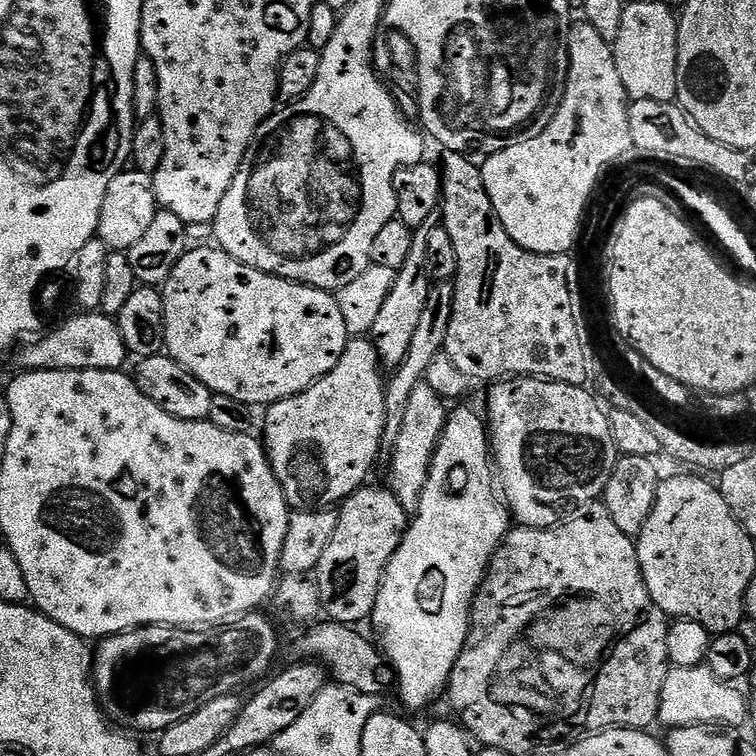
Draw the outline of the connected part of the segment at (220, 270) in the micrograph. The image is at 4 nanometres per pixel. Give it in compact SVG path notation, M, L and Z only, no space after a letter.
M219 246L189 247L178 262L178 266L174 266L170 278L163 284L162 295L164 297L164 347L167 355L177 360L190 374L194 374L194 378L198 378L198 382L205 384L215 395L238 398L238 402L246 402L253 406L277 404L279 400L285 400L306 391L314 382L330 374L334 366L338 366L338 358L342 358L350 339L348 327L342 318L342 310L338 310L338 302L333 293L324 292L321 288L312 288L309 284L297 284L295 280L271 276L262 270L246 266L238 262L238 258L226 254Z

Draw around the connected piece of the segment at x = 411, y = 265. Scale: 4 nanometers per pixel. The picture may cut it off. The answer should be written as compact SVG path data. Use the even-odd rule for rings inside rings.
M420 230L412 237L410 255L406 262L396 269L396 281L390 286L390 294L386 294L386 302L382 302L382 310L378 310L378 318L374 318L374 326L370 339L376 346L376 353L385 369L394 370L406 358L406 350L414 338L414 329L418 326L422 309L426 307L428 291L433 286L430 279L430 269L426 258L426 231Z

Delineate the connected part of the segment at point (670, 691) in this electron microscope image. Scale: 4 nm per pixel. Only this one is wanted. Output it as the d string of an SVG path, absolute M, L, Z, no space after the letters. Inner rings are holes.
M706 666L695 668L669 667L666 674L666 682L662 682L662 698L660 699L659 723L665 724L665 729L685 728L695 724L720 724L723 726L740 726L740 723L748 716L748 704L744 696L739 692L735 683L720 680Z

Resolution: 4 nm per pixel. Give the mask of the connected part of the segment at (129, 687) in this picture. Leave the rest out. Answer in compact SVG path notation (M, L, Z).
M263 611L246 612L243 616L235 617L231 622L214 624L211 626L201 626L199 628L177 628L171 624L148 624L145 628L131 628L129 632L120 632L117 636L106 636L99 641L100 649L97 647L94 652L94 663L92 665L92 679L96 686L97 697L113 725L124 730L131 730L133 733L153 732L159 734L164 729L174 726L174 722L182 722L194 710L206 706L206 702L214 702L214 698L219 696L233 695L243 684L248 684L251 680L259 681L269 675L268 667L276 660L276 628L272 625L272 620L268 616L263 616Z

